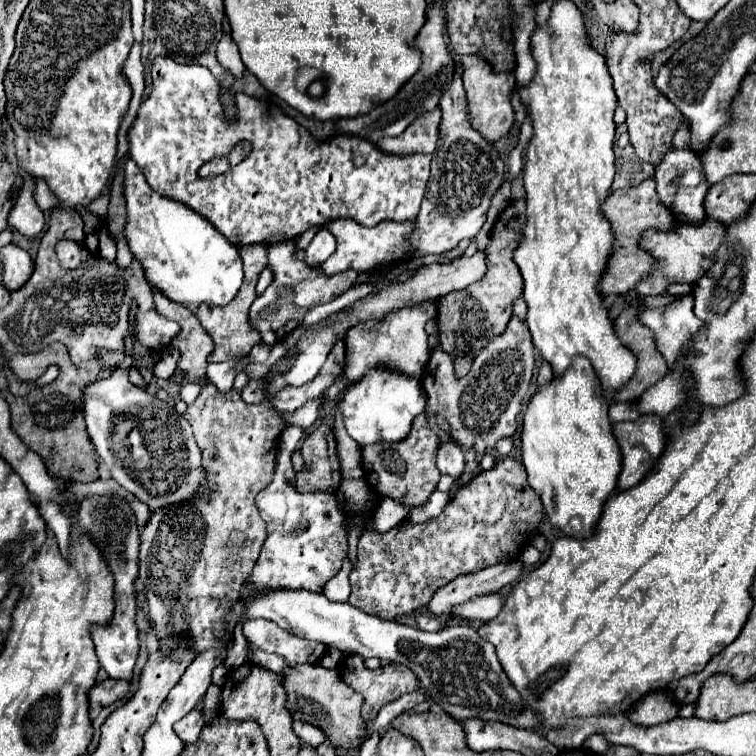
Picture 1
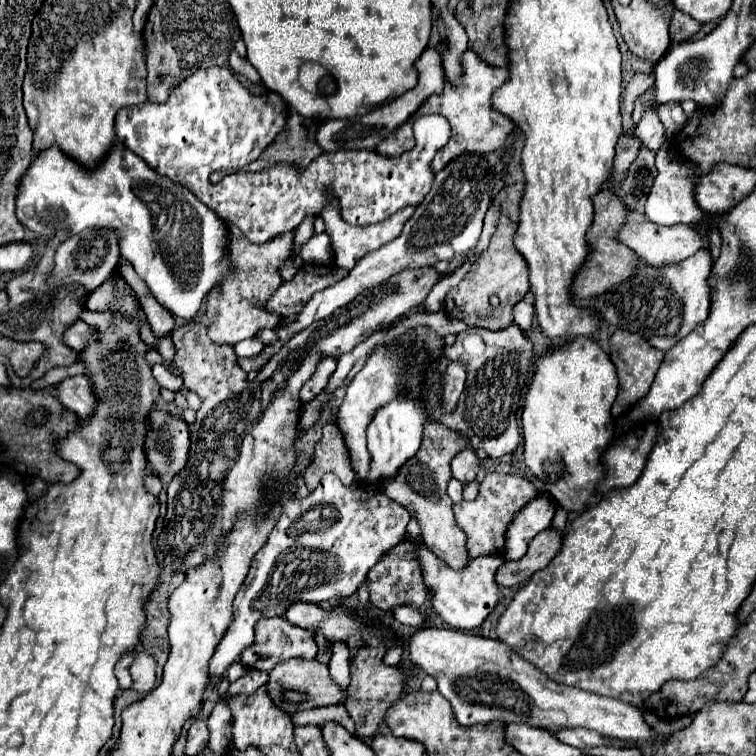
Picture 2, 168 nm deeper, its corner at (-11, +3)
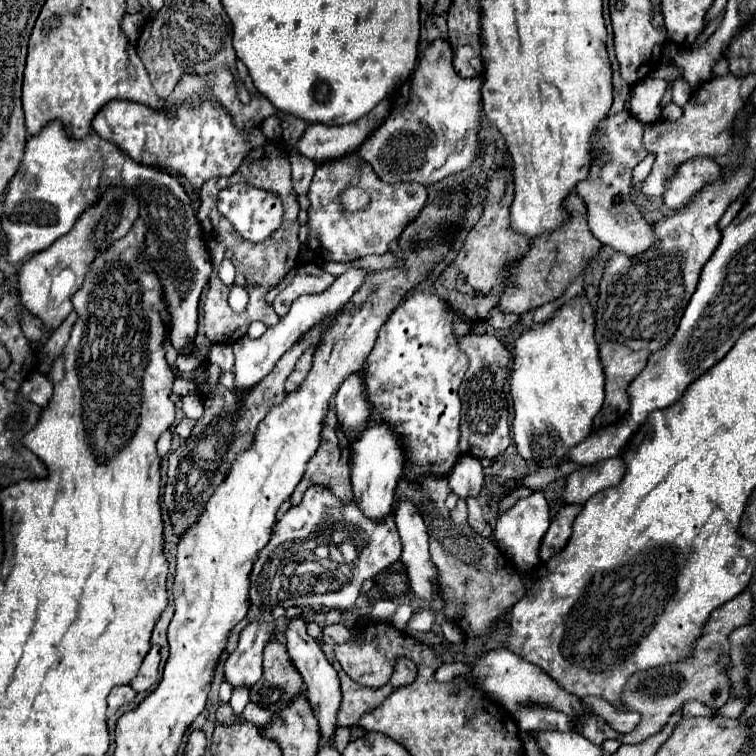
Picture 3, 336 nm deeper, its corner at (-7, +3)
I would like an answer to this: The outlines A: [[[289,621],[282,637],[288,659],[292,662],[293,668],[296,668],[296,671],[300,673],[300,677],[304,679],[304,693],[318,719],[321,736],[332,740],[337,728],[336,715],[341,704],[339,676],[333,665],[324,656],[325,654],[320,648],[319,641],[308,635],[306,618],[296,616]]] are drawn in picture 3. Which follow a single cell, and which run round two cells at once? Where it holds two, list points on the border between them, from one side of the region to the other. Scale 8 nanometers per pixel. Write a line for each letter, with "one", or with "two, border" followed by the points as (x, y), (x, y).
A: one

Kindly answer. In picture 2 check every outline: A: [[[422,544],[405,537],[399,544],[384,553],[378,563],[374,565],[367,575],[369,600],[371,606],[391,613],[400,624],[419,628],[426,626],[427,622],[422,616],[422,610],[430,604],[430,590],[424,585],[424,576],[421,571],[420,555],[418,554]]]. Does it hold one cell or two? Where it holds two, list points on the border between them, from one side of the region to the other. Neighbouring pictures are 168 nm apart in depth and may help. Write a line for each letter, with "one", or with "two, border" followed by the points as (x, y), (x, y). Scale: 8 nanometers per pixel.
A: two, border (419, 609), (412, 605), (400, 605), (392, 613)

